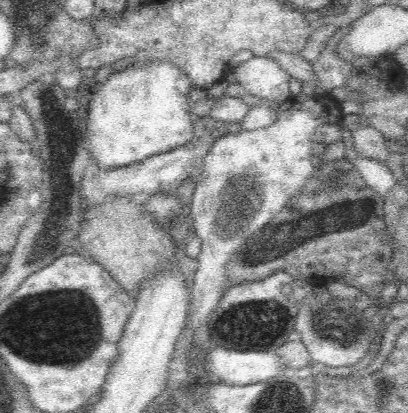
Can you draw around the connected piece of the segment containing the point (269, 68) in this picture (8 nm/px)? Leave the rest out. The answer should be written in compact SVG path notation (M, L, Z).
M254 56L248 62L240 64L236 70L236 80L244 94L264 98L266 102L276 102L276 108L292 100L290 82L292 78L274 58Z

